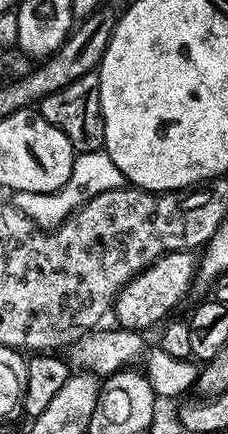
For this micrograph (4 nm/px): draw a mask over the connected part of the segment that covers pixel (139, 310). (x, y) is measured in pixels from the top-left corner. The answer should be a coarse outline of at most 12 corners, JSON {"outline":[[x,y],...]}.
{"outline":[[193,251],[167,252],[119,292],[115,323],[167,321],[197,279]]}

